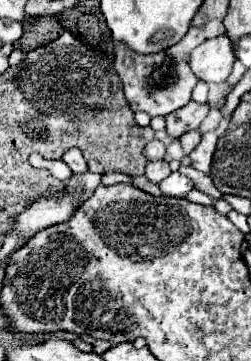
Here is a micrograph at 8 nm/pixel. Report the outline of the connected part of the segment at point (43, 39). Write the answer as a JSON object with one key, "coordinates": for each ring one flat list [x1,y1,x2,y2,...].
{"coordinates":[[28,16,24,22,24,36,16,42,16,48,30,52,38,46,44,46,60,36,60,30,64,28,58,24,56,18,32,18]]}

